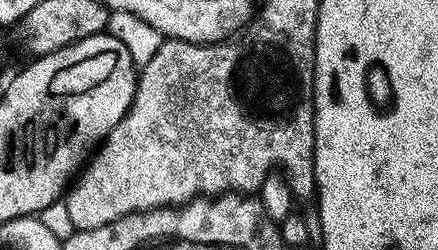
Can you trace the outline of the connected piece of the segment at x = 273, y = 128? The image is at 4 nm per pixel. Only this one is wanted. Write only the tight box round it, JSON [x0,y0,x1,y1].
[66,38,316,229]

